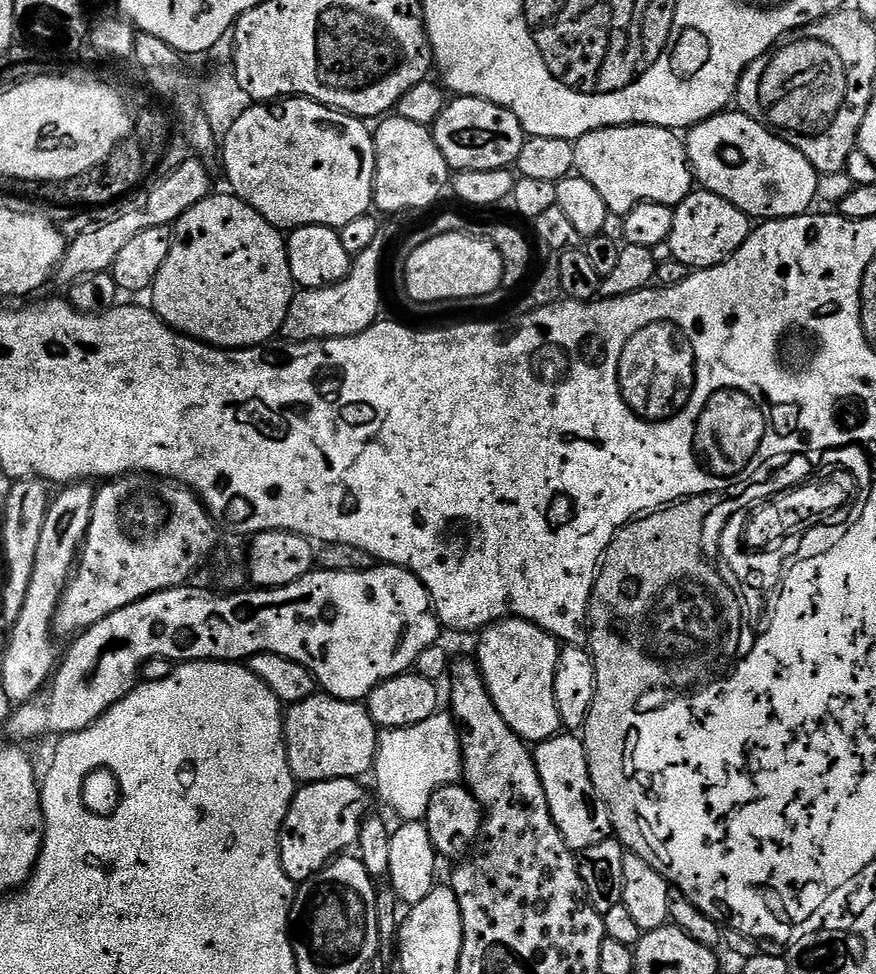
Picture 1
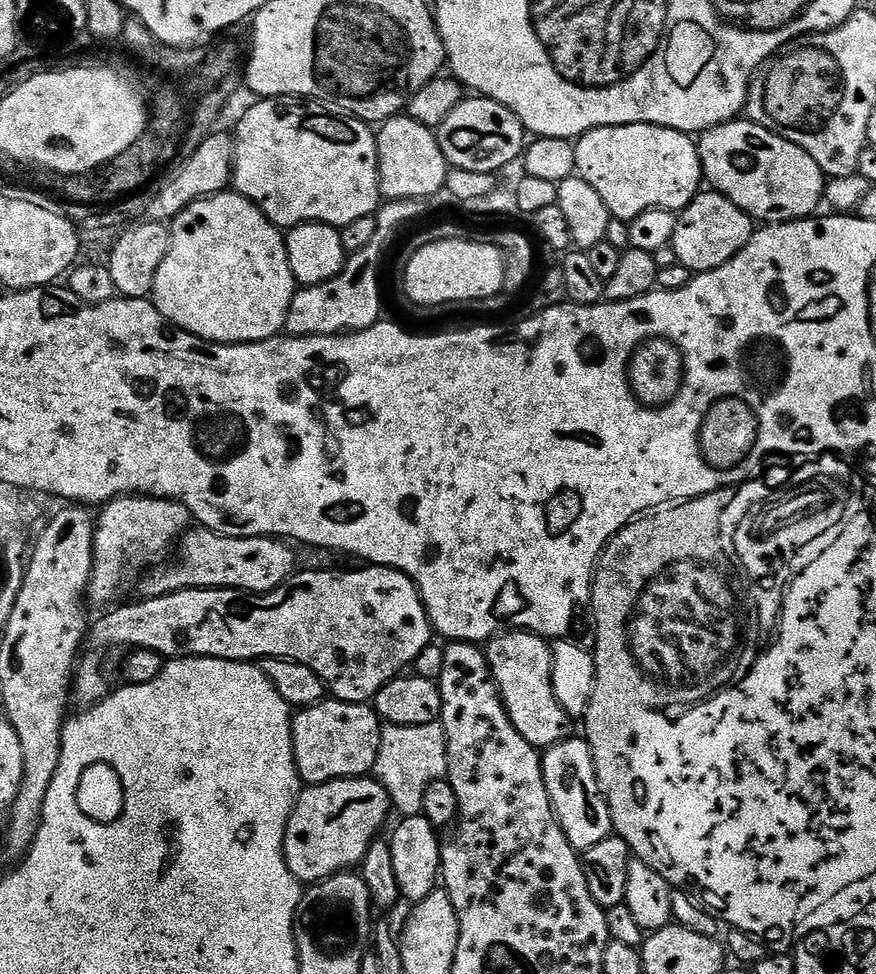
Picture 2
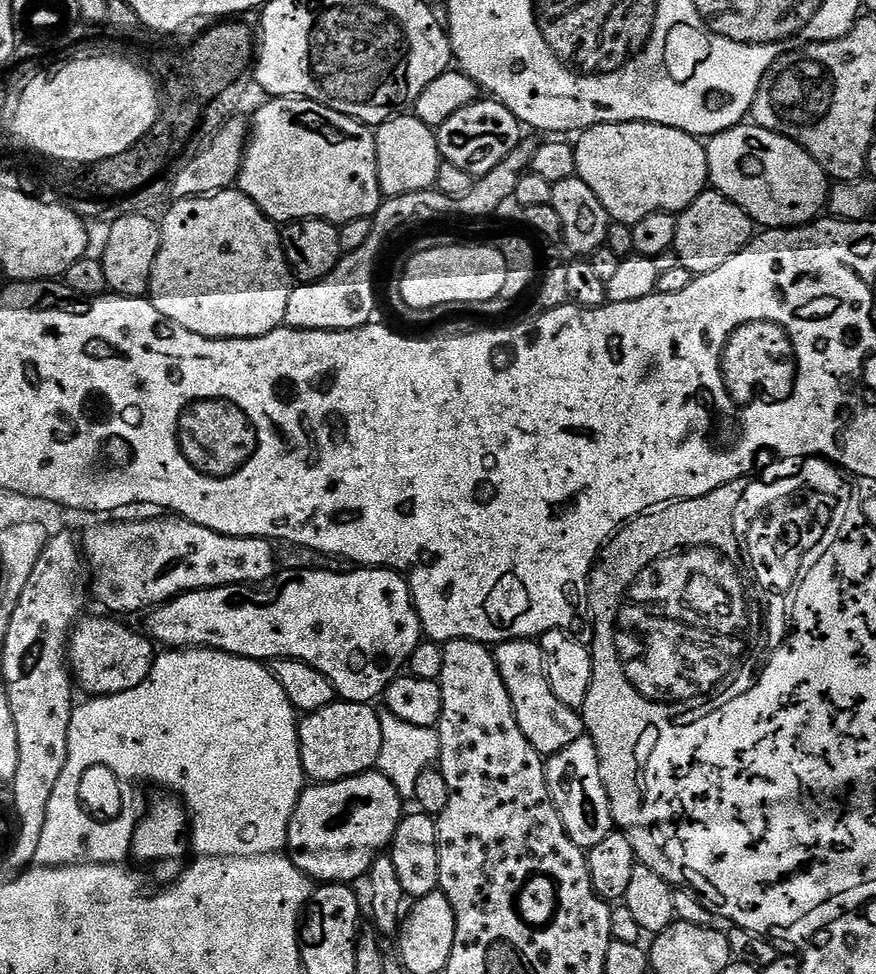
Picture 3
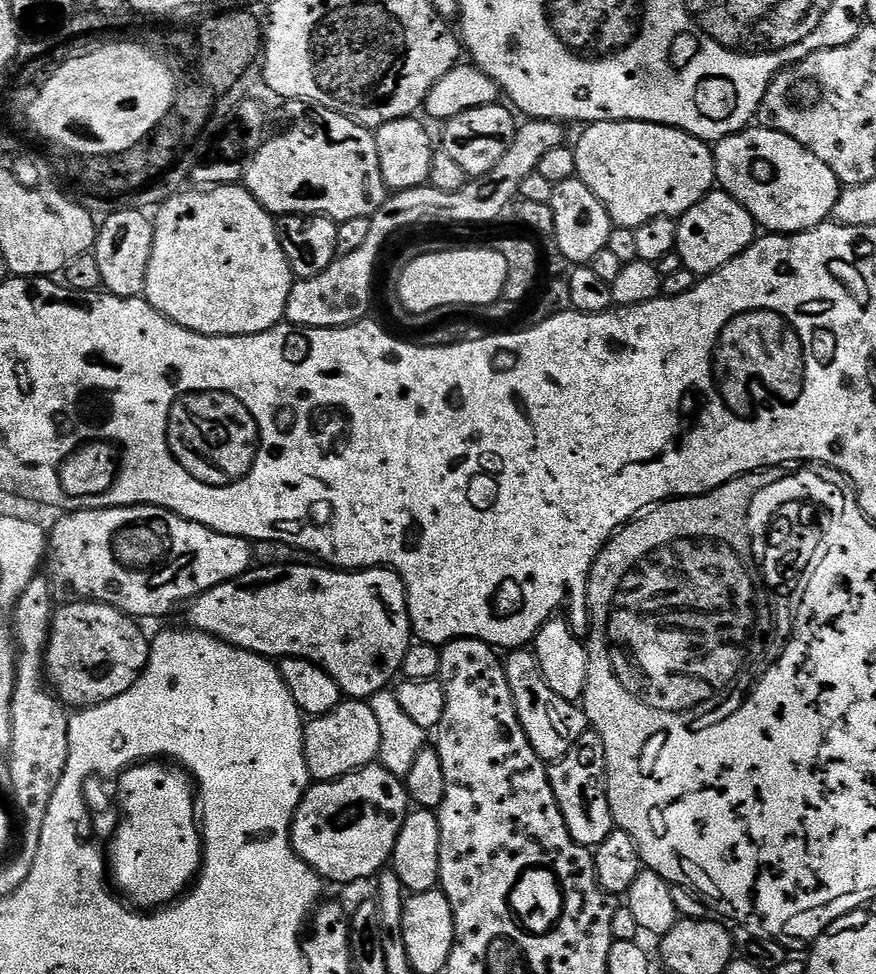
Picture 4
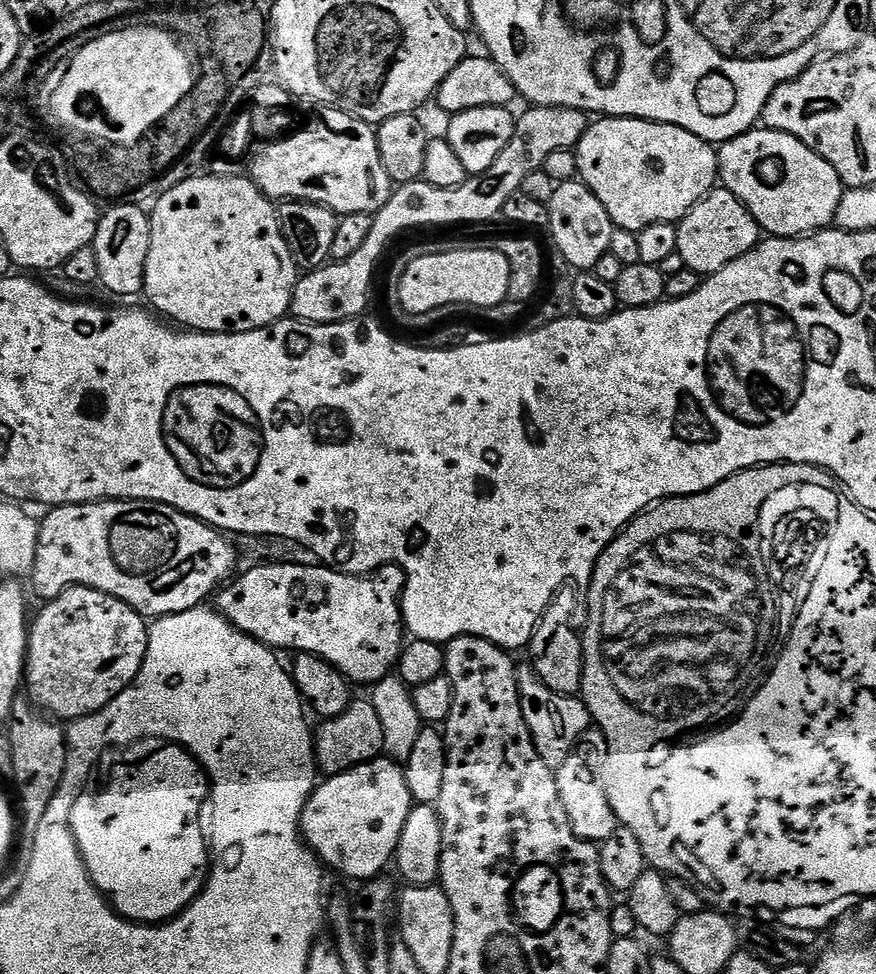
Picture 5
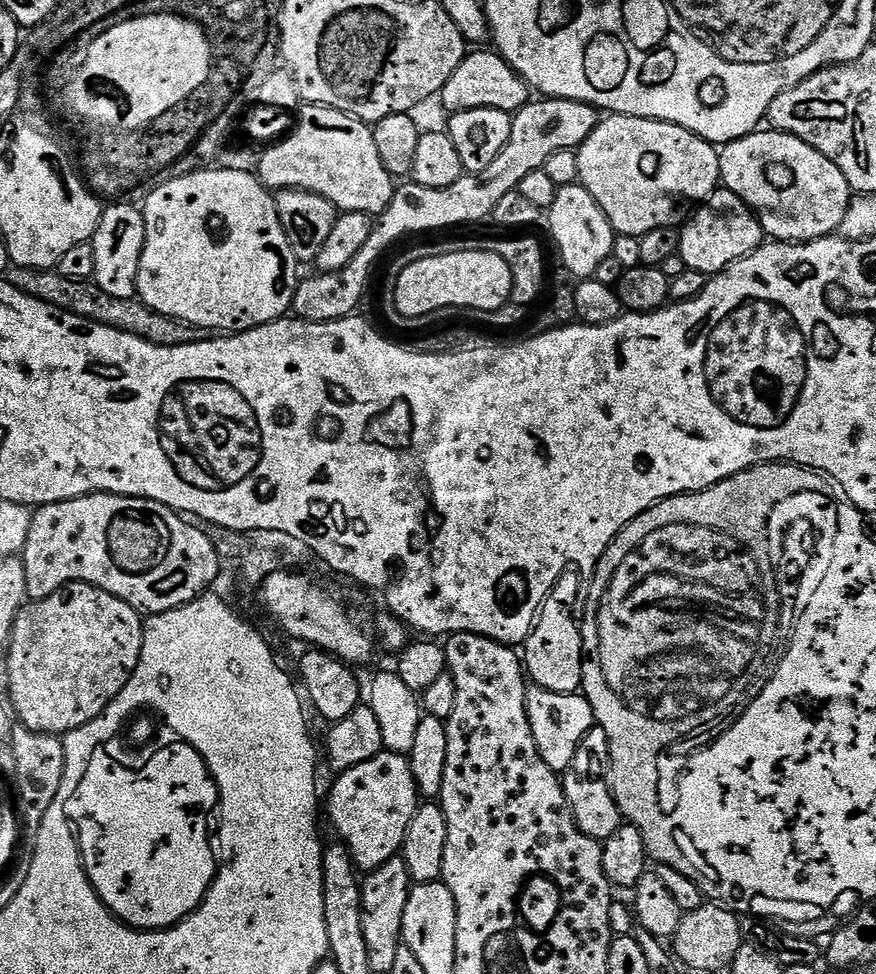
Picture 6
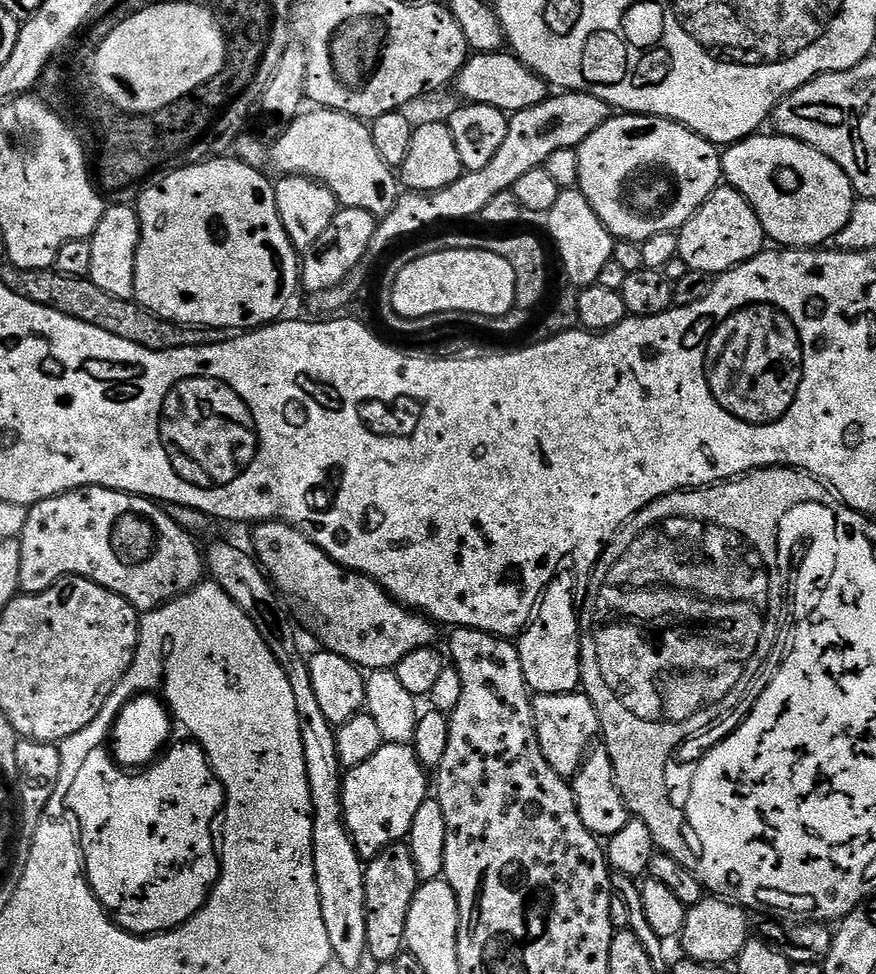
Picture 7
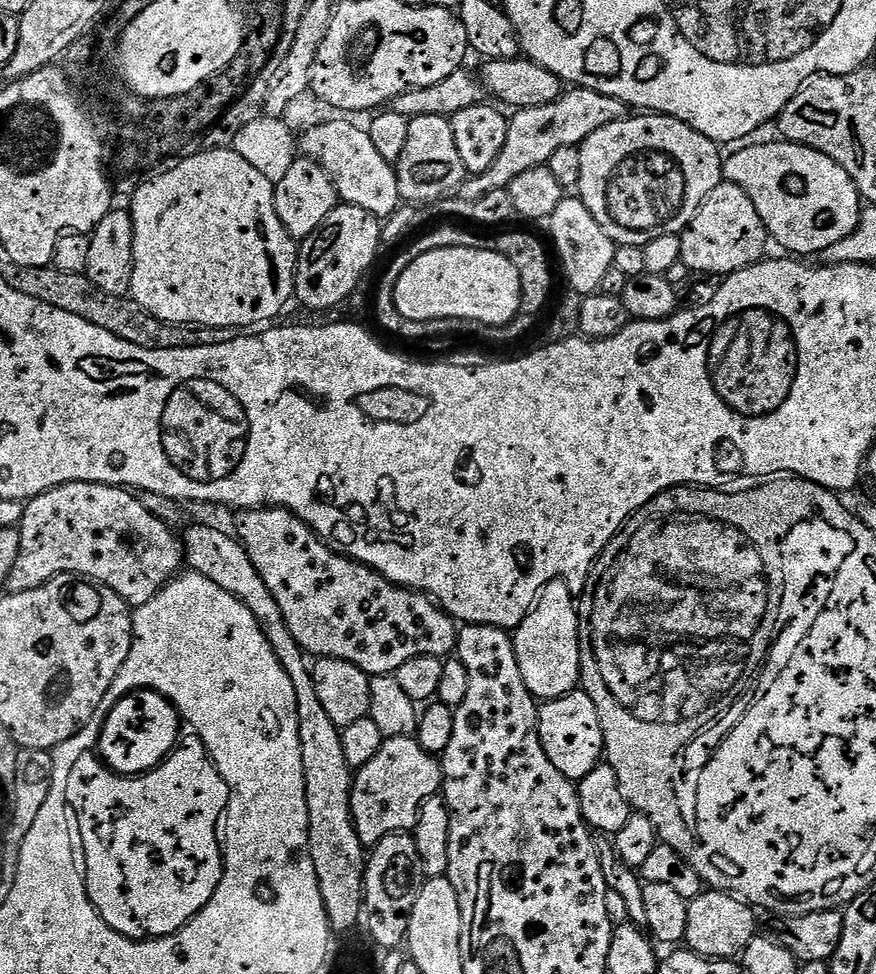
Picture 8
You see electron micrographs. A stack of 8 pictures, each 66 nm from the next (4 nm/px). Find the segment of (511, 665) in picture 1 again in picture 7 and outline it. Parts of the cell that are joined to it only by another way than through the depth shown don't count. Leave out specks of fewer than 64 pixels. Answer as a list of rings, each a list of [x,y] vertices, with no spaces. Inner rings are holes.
[[[583,691],[563,692],[553,696],[537,695],[532,702],[532,713],[536,723],[536,733],[542,754],[546,762],[558,775],[571,778],[584,763],[597,739],[600,730],[600,719],[590,702],[590,698]]]

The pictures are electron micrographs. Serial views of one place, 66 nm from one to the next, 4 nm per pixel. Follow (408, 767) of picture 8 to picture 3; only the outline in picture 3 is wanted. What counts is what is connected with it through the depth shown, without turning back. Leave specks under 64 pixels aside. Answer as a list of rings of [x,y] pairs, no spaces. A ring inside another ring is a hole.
[[[378,770],[363,772],[333,784],[317,784],[305,787],[298,806],[290,818],[288,827],[288,854],[294,866],[308,875],[313,882],[351,885],[352,880],[367,877],[370,866],[391,845],[400,821],[405,815],[405,801],[398,794],[394,782]]]

